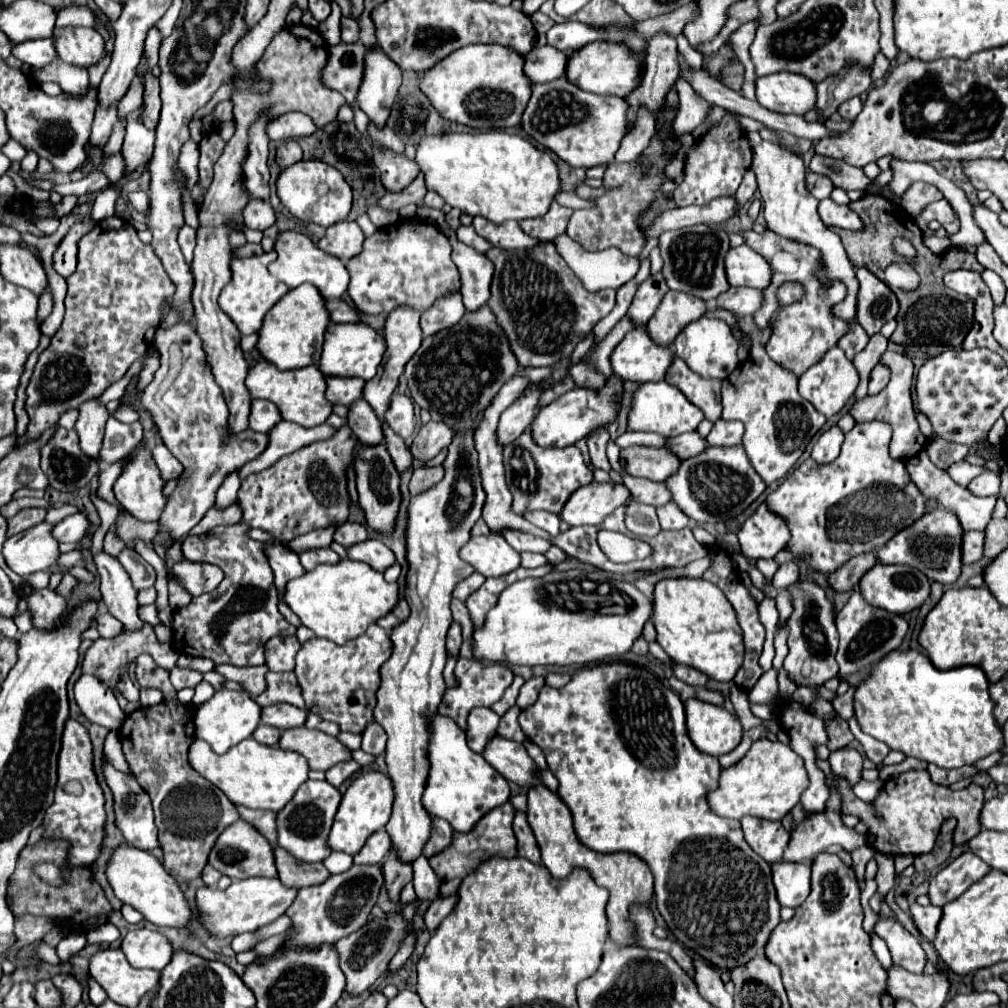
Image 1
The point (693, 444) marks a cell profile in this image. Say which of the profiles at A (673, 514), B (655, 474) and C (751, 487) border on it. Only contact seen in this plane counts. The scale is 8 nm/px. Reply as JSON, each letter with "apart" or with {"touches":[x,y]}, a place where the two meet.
{"A":"apart","B":{"touches":[672,452]},"C":{"touches":[694,455]}}

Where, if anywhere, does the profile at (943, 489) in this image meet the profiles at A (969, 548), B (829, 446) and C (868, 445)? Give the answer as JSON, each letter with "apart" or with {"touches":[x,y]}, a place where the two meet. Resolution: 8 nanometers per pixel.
{"A":{"touches":[973,530]},"B":"apart","C":{"touches":[913,481]}}

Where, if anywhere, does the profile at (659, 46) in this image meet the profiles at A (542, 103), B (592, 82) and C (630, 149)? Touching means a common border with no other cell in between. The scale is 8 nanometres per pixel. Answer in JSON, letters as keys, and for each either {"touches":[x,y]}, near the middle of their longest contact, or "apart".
{"A":{"touches":[628,110]},"B":{"touches":[641,76]},"C":{"touches":[638,110]}}

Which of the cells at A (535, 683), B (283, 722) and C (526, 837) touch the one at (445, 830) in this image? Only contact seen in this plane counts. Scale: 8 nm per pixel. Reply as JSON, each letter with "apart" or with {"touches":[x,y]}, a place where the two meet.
{"A":"apart","B":"apart","C":"apart"}

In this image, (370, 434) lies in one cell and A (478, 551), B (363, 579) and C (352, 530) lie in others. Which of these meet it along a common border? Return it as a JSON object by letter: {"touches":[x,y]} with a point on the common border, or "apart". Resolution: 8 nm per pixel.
{"A":"apart","B":"apart","C":"apart"}

